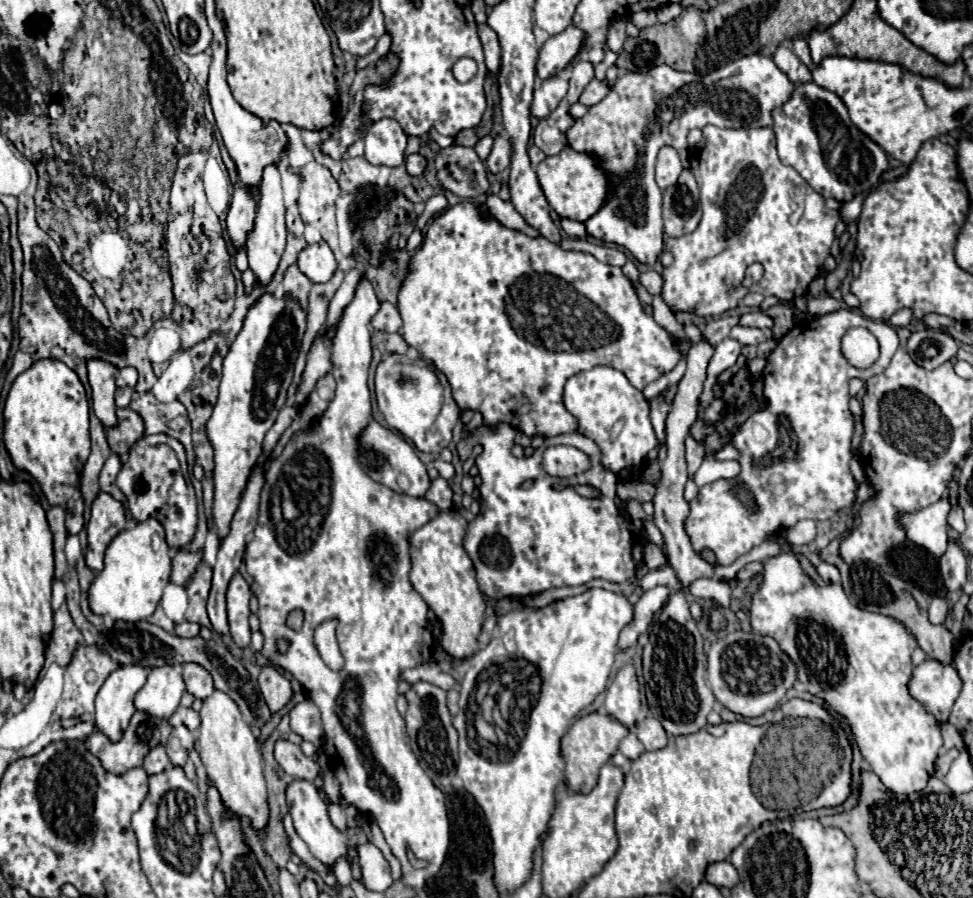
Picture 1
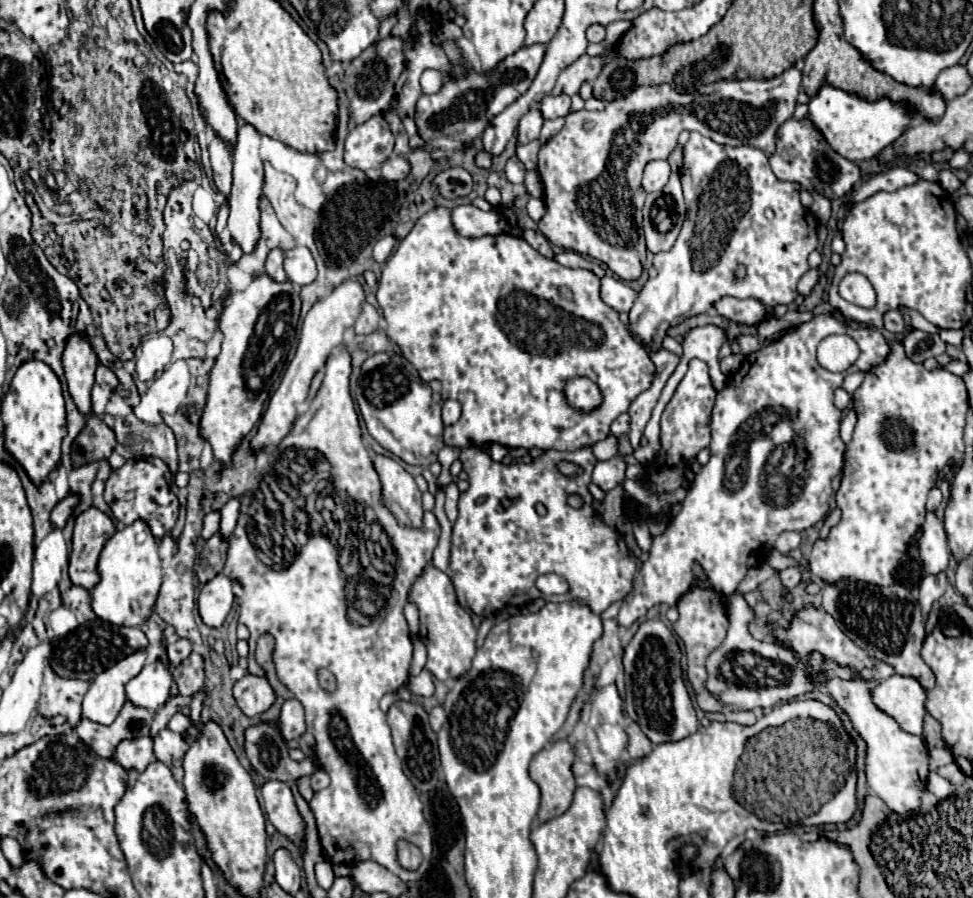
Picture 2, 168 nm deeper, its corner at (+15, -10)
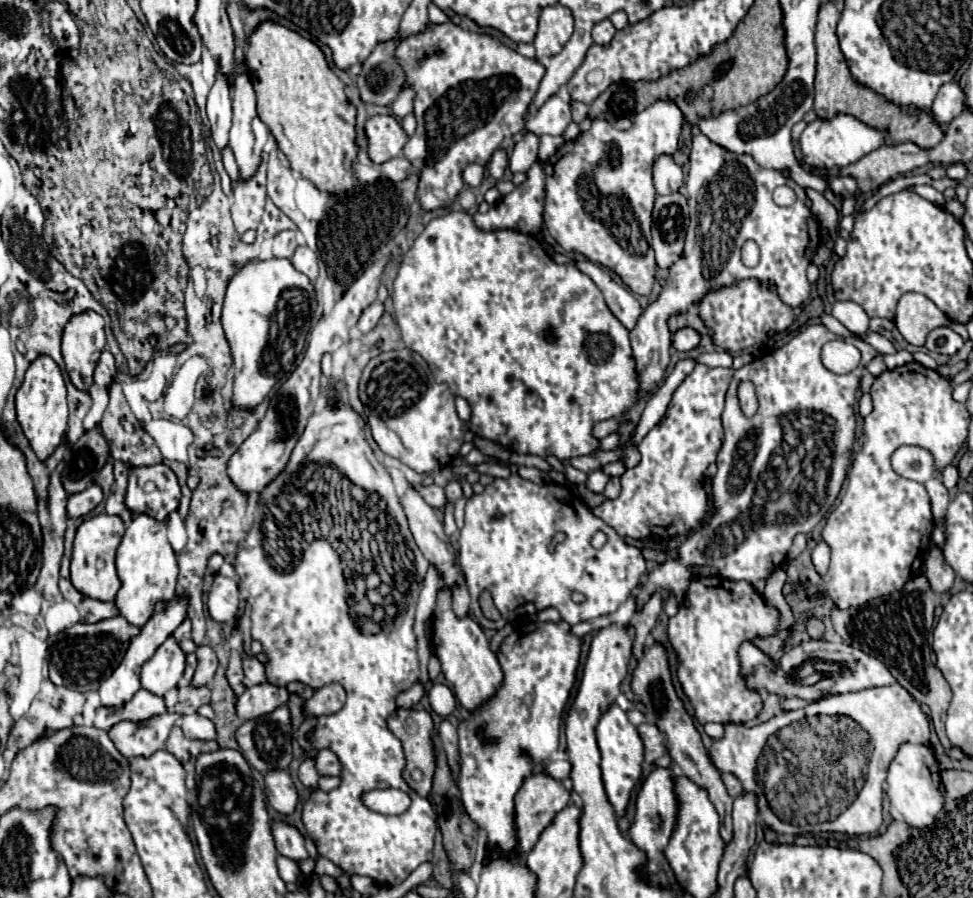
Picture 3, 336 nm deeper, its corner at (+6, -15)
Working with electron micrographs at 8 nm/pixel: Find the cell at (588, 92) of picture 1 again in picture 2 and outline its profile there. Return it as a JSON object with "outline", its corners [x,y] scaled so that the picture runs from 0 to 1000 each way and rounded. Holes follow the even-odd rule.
{"outline":[[[564,105],[554,114],[554,122],[556,122],[556,129],[560,134],[583,129],[585,127],[585,118],[587,118],[587,109],[583,105],[575,105],[575,107],[566,107]]]}

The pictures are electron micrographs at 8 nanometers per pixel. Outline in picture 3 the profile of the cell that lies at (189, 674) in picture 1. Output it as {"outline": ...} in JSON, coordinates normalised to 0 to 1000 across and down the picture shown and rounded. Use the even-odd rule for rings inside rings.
{"outline":[[[203,720],[201,723],[201,732],[203,732],[203,743],[201,749],[197,754],[197,765],[212,765],[218,761],[222,743],[224,743],[224,734],[218,725],[218,720]]]}

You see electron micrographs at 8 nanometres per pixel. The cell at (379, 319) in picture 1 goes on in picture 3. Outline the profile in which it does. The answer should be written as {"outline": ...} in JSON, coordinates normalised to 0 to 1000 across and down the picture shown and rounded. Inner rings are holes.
{"outline":[[[384,335],[384,337],[372,349],[372,353],[370,353],[370,357],[368,357],[368,366],[370,366],[372,371],[382,369],[382,366],[386,364],[386,360],[391,357],[393,351],[395,351],[395,340],[393,340],[391,335]]]}

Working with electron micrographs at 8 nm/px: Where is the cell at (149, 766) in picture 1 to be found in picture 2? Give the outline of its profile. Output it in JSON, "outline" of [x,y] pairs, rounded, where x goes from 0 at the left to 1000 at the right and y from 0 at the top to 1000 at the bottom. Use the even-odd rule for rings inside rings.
{"outline":[[[143,820],[143,822],[124,824],[120,829],[116,846],[122,849],[128,857],[133,857],[133,855],[149,857],[149,853],[153,853],[153,849],[159,846],[157,822],[155,820]]]}

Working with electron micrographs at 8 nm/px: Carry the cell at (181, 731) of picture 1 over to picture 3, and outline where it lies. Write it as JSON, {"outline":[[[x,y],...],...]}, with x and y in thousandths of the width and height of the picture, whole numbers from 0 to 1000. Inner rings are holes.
{"outline":[[[177,810],[175,821],[171,825],[171,836],[175,836],[191,856],[193,865],[191,865],[191,876],[199,879],[199,847],[206,839],[214,839],[214,836],[222,836],[224,827],[222,825],[199,825],[199,823],[191,823],[187,818],[185,810]]]}

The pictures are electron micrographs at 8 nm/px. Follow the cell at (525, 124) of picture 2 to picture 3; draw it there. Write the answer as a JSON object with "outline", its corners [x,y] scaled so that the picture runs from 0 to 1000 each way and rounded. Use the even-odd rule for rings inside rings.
{"outline":[[[543,146],[536,153],[536,157],[530,159],[528,170],[524,175],[524,188],[526,188],[526,193],[543,190],[553,179],[553,164],[555,164],[555,153]]]}

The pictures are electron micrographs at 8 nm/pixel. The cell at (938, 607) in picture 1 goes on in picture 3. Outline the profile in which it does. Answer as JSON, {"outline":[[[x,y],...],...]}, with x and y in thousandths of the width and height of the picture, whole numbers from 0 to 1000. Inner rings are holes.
{"outline":[[[956,611],[954,620],[952,620],[952,643],[954,643],[958,658],[962,658],[962,660],[972,660],[978,656],[983,638],[970,625],[966,611]]]}

